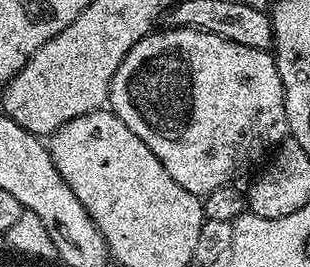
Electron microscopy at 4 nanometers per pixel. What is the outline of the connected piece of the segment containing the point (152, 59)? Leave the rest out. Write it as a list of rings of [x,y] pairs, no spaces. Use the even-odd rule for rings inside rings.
[[[168,26],[166,30],[152,31],[129,49],[125,61],[113,73],[109,107],[153,149],[161,165],[165,165],[165,173],[181,189],[206,197],[213,189],[228,186],[238,171],[249,170],[251,163],[257,162],[266,151],[266,155],[274,152],[289,135],[281,77],[271,51],[249,49],[192,27]]]

